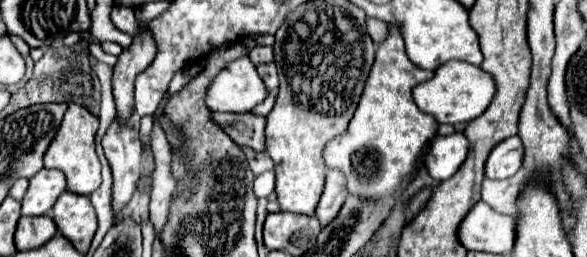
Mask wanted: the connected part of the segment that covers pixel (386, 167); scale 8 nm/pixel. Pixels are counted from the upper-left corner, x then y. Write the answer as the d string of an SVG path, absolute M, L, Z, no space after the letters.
M390 28L388 38L378 46L374 66L348 130L330 140L324 148L326 166L344 172L350 194L360 198L388 198L398 190L404 176L414 170L416 158L424 144L436 134L438 122L414 104L412 88L432 76L434 72L410 64L402 34Z

